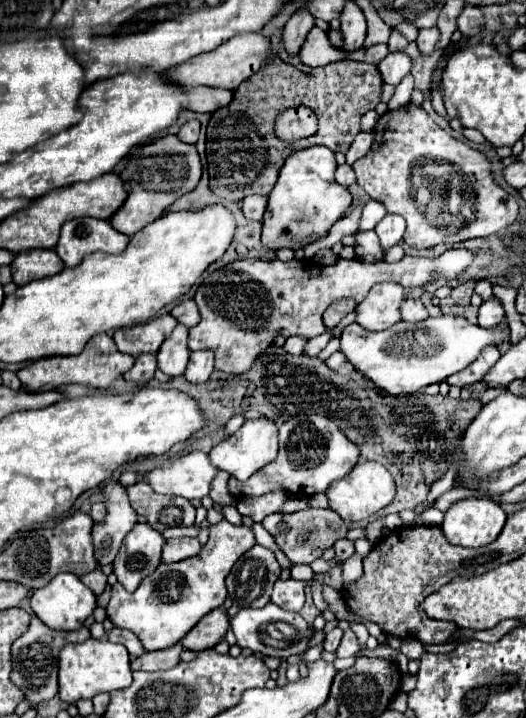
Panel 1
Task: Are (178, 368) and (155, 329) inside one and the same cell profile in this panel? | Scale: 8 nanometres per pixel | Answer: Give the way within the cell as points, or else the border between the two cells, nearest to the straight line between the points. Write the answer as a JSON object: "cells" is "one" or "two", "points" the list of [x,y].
{"cells":"two","points":[[156,354],[163,341],[169,337],[178,324]]}

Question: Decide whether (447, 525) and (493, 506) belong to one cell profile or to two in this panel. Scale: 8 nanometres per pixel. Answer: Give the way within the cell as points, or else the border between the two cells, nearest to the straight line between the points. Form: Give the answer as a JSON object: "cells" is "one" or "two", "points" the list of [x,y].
{"cells":"one","points":[[487,505]]}

